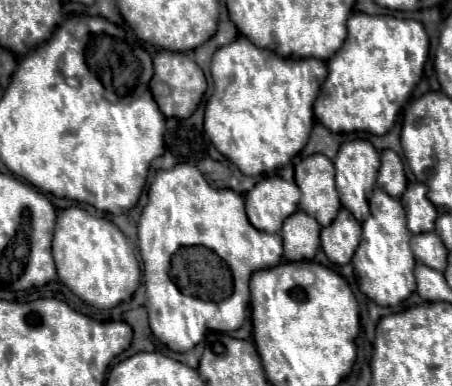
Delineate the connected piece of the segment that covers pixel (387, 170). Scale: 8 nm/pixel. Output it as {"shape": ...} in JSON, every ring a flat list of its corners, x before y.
{"shape":[[390,149,382,151,382,167,378,171,378,187,384,189,394,199,400,199,402,191,406,189,406,175,404,175,402,159]]}

